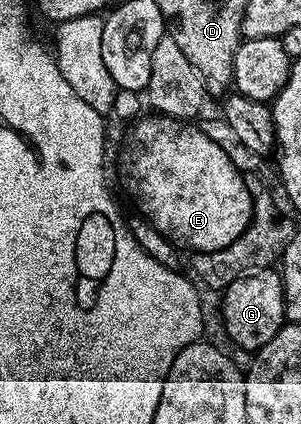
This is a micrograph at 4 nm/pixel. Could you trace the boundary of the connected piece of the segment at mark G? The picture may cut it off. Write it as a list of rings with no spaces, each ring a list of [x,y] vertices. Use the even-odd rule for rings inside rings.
[[[260,268],[248,272],[222,290],[223,329],[227,337],[239,349],[254,351],[265,347],[273,335],[285,324],[285,299],[283,279],[274,268]],[[275,271],[275,273],[274,273]]]

